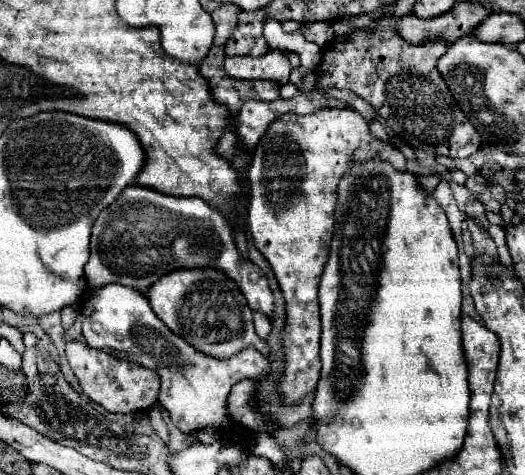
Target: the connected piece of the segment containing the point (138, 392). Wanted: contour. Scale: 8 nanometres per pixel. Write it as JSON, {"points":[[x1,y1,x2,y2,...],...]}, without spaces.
{"points":[[67,342,65,346,67,360,81,382,83,392,97,404,101,404,107,412,115,414,135,414,137,410,149,410,157,402,159,394,159,378,153,370,147,370,139,364,119,360,101,350,93,350,81,342]]}

